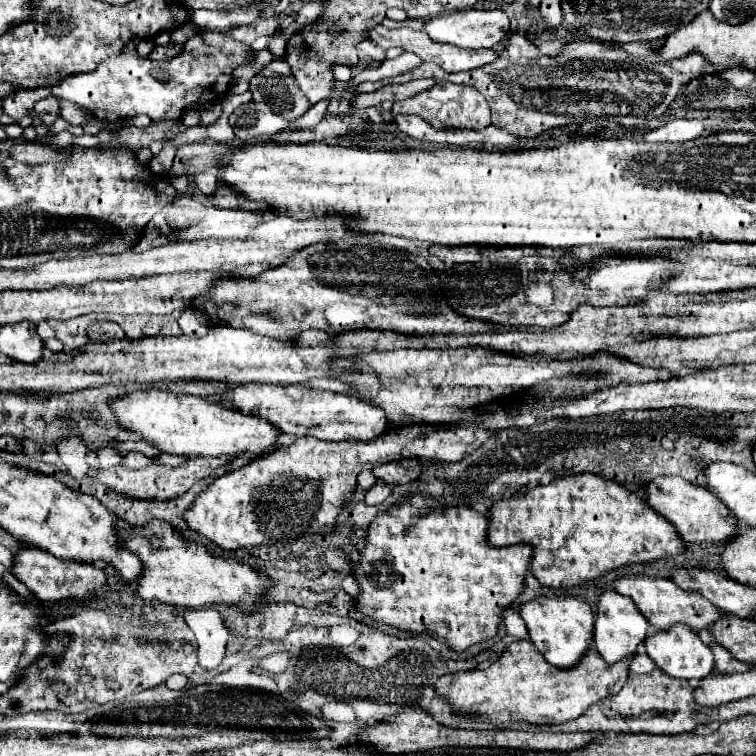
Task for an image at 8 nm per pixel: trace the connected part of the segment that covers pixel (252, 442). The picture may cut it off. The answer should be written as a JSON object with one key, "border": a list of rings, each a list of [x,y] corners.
{"border":[[[147,390],[113,400],[113,410],[121,424],[143,438],[149,438],[159,450],[183,456],[239,456],[239,454],[267,454],[277,448],[279,430],[263,418],[241,414],[233,408],[209,402],[197,396]]]}

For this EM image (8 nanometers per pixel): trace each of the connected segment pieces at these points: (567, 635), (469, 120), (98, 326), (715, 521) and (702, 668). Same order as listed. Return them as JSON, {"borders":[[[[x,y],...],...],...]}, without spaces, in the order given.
{"borders":[[[[541,596],[541,598],[521,606],[521,618],[527,624],[529,638],[535,644],[535,648],[555,668],[569,670],[569,668],[577,666],[591,646],[595,618],[593,618],[591,606],[583,598],[577,598],[577,596],[557,596],[557,598]]],[[[437,82],[433,88],[403,100],[403,102],[393,102],[391,106],[393,116],[399,114],[417,114],[425,122],[429,122],[433,128],[447,130],[447,128],[469,128],[469,130],[483,130],[491,124],[491,110],[487,100],[483,100],[481,92],[475,92],[471,86],[463,84],[451,84],[451,82]]],[[[95,322],[89,326],[87,330],[89,338],[93,342],[107,342],[107,340],[123,340],[125,338],[125,332],[121,330],[121,326],[117,326],[115,322]]],[[[661,476],[655,480],[655,484],[649,484],[645,488],[647,492],[647,504],[663,514],[681,534],[685,542],[707,542],[707,544],[727,544],[727,540],[733,540],[739,532],[739,520],[733,516],[733,512],[707,488],[695,486],[679,476]]],[[[677,624],[675,628],[671,628],[671,632],[657,632],[651,636],[651,640],[647,640],[645,644],[647,656],[657,664],[657,668],[661,672],[665,672],[671,678],[679,678],[679,680],[701,680],[705,676],[711,674],[713,670],[713,652],[707,644],[701,642],[699,636],[695,636],[695,632],[691,632],[691,628],[683,628],[683,624]]]]}

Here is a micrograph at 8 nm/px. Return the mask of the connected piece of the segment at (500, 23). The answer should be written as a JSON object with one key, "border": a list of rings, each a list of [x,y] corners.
{"border":[[[461,10],[435,16],[425,24],[435,42],[447,42],[461,48],[493,48],[503,42],[509,18],[501,10]]]}

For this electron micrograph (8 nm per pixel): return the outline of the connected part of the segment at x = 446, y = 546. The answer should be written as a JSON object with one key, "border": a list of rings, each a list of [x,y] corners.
{"border":[[[411,496],[407,504],[387,510],[387,522],[371,524],[365,552],[361,556],[363,574],[357,576],[361,594],[357,610],[365,616],[405,630],[409,634],[427,634],[455,652],[497,636],[503,612],[519,598],[525,588],[525,574],[531,562],[531,544],[495,548],[487,542],[489,518],[473,508],[431,508],[429,496]]]}

